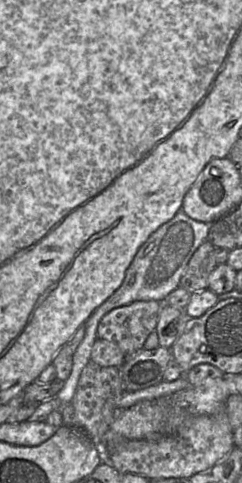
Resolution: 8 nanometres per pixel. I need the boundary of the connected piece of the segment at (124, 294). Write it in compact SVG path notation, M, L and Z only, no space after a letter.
M179 211L171 220L161 225L140 246L133 261L126 270L120 287L106 299L85 321L84 337L73 354L72 369L69 377L60 383L56 398L60 402L63 425L72 427L74 408L71 404L79 377L86 364L91 361L90 355L93 344L97 340L97 327L102 317L113 309L129 305L136 301L157 301L164 303L167 296L179 287L180 280L187 265L198 247L208 240L210 224L196 221Z

